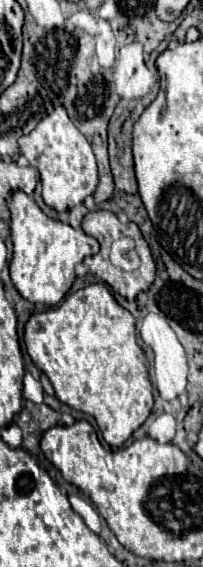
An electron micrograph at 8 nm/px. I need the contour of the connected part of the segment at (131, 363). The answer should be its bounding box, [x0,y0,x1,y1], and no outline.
[25,283,153,447]

